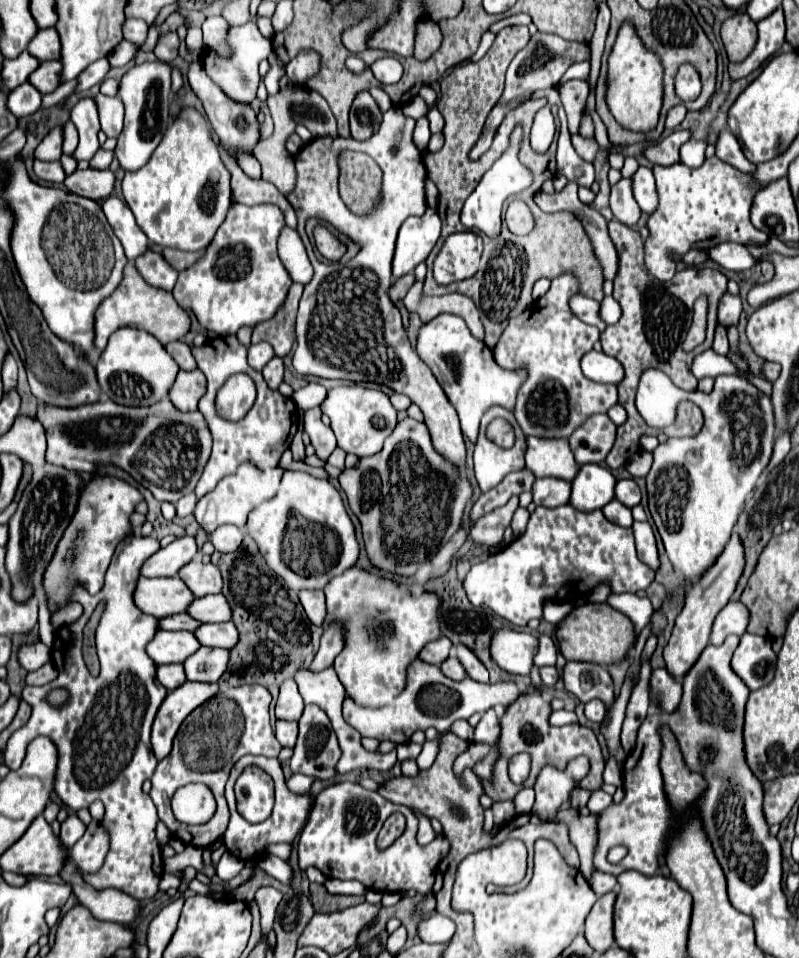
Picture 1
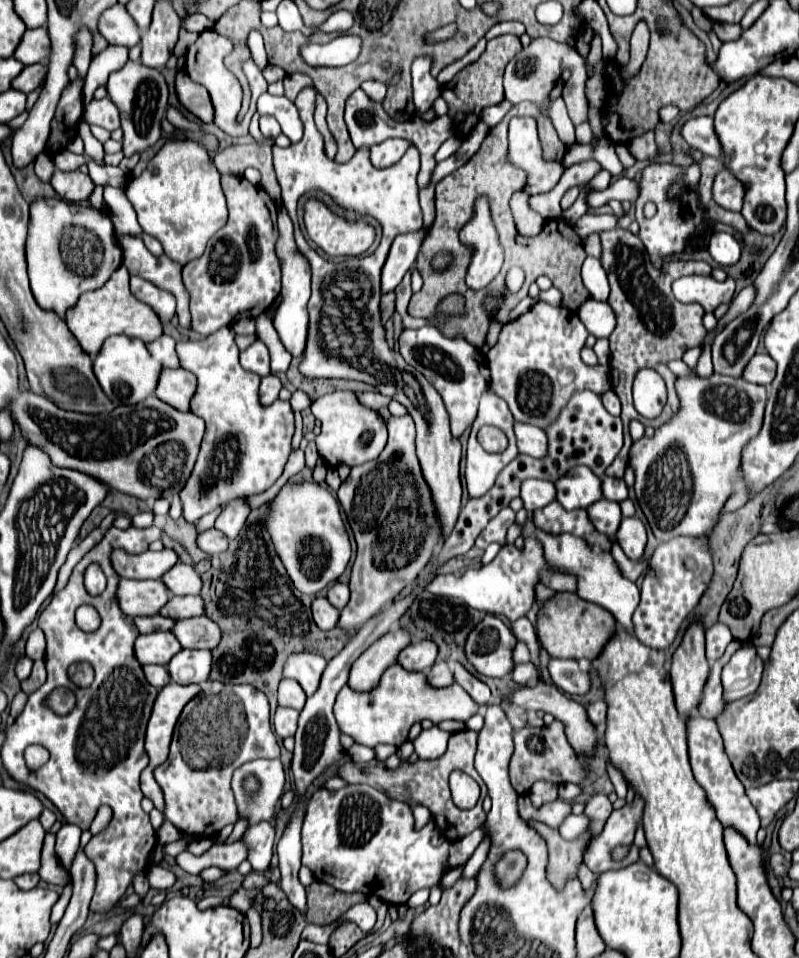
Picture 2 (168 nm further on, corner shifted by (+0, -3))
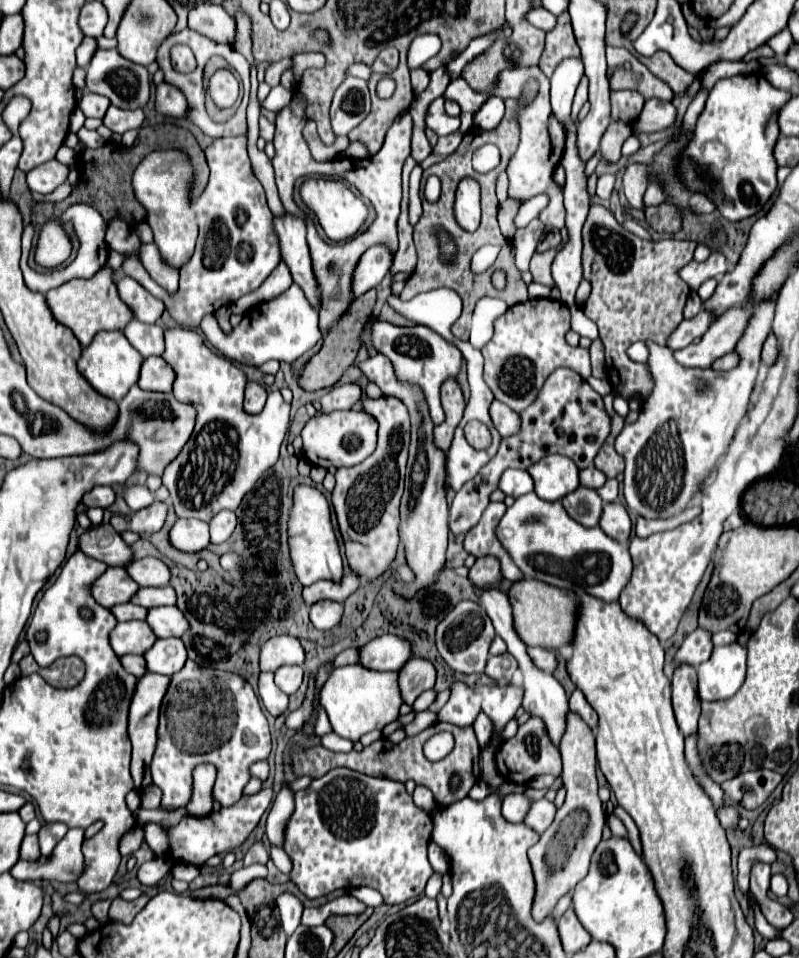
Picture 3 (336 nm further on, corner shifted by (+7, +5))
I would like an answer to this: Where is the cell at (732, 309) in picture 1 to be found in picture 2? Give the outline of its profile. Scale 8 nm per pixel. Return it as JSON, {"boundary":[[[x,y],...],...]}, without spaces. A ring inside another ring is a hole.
{"boundary":[[[689,275],[673,283],[673,293],[681,303],[699,303],[707,313],[713,313],[721,303],[731,303],[735,295],[735,281],[729,277],[719,283],[713,277]]]}

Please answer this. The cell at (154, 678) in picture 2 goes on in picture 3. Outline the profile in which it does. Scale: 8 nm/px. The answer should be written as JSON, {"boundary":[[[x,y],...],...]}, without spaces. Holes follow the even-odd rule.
{"boundary":[[[124,655],[124,657],[120,657],[120,663],[134,677],[142,677],[146,673],[146,661],[142,655]]]}

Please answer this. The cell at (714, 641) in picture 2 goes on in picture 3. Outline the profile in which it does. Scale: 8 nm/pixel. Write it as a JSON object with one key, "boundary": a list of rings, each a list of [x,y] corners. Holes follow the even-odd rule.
{"boundary":[[[696,629],[694,633],[690,633],[684,643],[680,645],[678,653],[672,659],[672,669],[676,669],[678,665],[686,663],[692,667],[698,667],[700,663],[704,663],[710,653],[712,653],[712,641],[710,641],[710,633],[704,629]]]}

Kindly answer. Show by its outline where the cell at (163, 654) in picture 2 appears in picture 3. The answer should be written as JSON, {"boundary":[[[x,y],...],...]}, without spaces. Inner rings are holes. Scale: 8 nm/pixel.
{"boundary":[[[144,621],[118,623],[110,631],[110,643],[118,657],[128,653],[144,655],[144,651],[148,651],[154,645],[154,641],[156,641],[156,635]]]}

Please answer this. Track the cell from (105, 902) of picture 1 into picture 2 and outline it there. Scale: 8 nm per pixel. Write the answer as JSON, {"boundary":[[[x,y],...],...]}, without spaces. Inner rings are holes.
{"boundary":[[[53,833],[45,835],[45,843],[43,843],[43,851],[41,851],[39,877],[43,881],[59,885],[59,887],[63,887],[63,883],[71,883],[71,873],[63,871],[63,867],[59,867],[59,857],[55,855],[55,835]]]}

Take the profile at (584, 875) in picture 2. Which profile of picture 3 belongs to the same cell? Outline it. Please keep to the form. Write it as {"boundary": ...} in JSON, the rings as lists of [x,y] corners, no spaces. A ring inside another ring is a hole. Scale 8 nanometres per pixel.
{"boundary":[[[572,891],[570,893],[567,893],[564,897],[562,897],[557,905],[555,906],[554,911],[552,912],[552,917],[555,921],[558,921],[562,915],[570,908],[572,907]]]}

